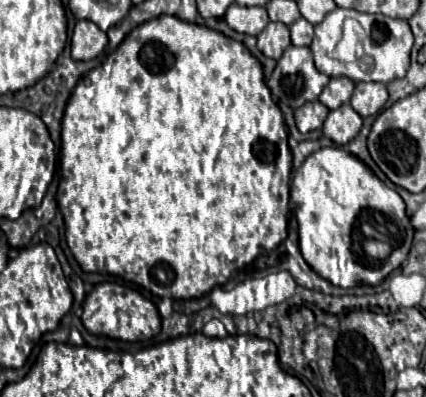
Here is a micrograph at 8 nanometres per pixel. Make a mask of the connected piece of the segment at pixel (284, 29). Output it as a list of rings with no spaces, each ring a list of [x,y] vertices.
[[[269,23],[259,35],[257,35],[257,47],[265,57],[279,59],[283,51],[291,45],[289,39],[289,27],[283,23]]]

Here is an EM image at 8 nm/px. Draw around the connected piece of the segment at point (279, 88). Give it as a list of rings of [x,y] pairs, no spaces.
[[[291,45],[277,61],[267,85],[275,99],[291,109],[297,109],[309,101],[315,101],[327,83],[329,77],[319,73],[313,65],[311,49]]]

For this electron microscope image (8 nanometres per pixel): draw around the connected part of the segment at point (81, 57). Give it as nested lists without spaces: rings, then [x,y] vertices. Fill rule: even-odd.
[[[77,21],[71,37],[71,57],[75,61],[87,61],[97,57],[107,46],[106,32],[101,31],[91,21]]]

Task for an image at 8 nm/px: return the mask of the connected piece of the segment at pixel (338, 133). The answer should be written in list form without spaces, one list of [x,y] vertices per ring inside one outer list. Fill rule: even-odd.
[[[341,105],[335,111],[329,111],[323,123],[323,135],[337,145],[349,143],[361,129],[361,117],[351,105]]]

